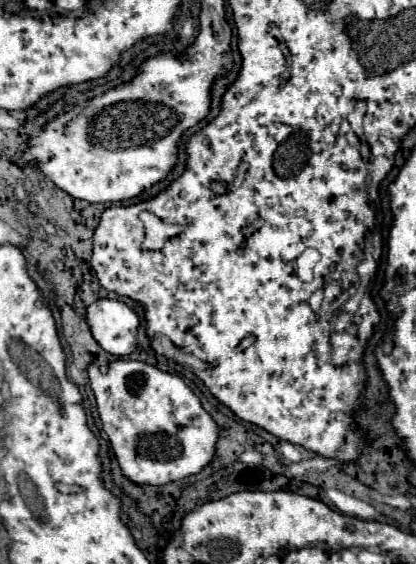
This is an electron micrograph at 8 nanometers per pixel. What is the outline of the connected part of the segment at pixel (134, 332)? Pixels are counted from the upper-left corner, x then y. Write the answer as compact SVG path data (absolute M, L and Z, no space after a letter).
M100 299L88 307L86 319L94 339L112 355L126 357L136 351L140 317L126 303Z

